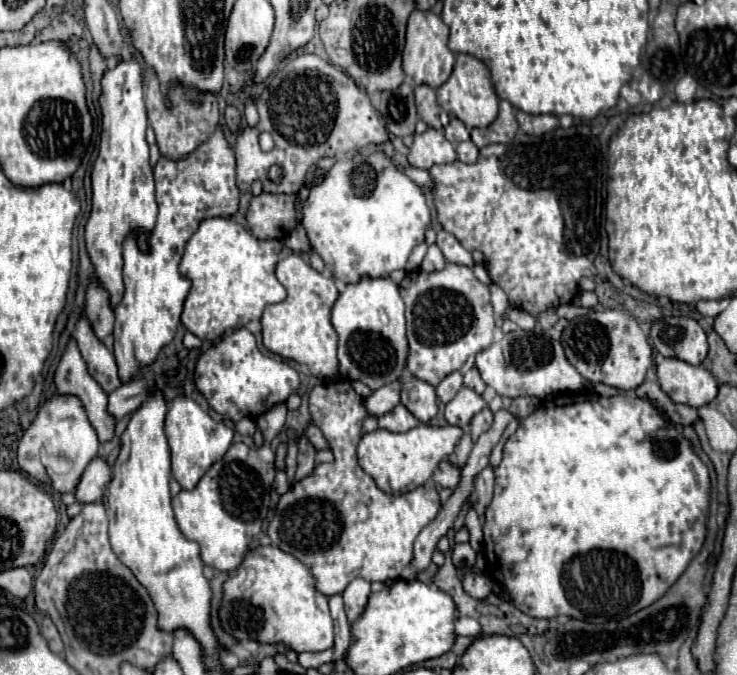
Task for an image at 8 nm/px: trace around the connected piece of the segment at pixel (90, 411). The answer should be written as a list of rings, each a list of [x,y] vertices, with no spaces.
[[[74,341],[68,343],[60,359],[60,365],[54,375],[54,383],[58,395],[74,395],[82,401],[100,443],[106,443],[114,437],[116,419],[108,413],[108,395],[88,373],[86,363]]]

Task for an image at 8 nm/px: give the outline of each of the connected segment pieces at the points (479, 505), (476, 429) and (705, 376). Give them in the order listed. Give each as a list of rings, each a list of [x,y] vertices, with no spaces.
[[[488,465],[474,477],[474,489],[470,493],[470,503],[478,511],[478,515],[484,513],[492,499],[492,489],[494,489],[494,469]]]
[[[484,407],[480,413],[474,415],[474,419],[470,421],[470,433],[472,433],[472,441],[478,441],[478,437],[488,431],[492,425],[492,411],[488,407]]]
[[[676,357],[658,363],[658,383],[672,401],[690,407],[708,405],[718,393],[718,381],[708,369],[702,365],[688,365]]]

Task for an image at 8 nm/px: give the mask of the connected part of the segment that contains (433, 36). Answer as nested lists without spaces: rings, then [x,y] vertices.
[[[412,11],[408,17],[408,29],[406,29],[406,45],[404,45],[404,73],[414,79],[416,85],[430,85],[440,87],[454,69],[454,53],[448,49],[448,27],[444,21],[434,15],[432,11]]]

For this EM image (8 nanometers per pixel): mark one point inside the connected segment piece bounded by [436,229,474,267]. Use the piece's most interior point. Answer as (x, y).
(454, 252)

